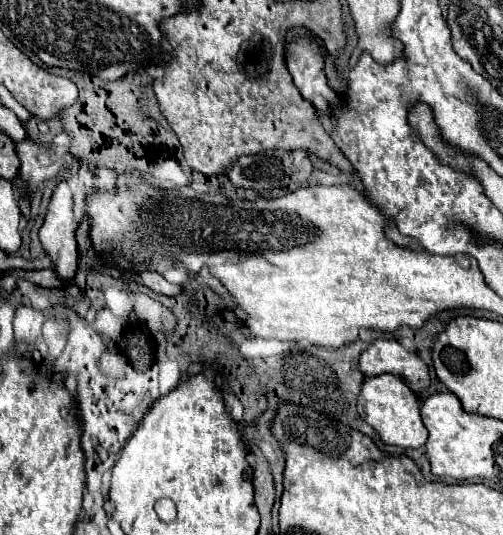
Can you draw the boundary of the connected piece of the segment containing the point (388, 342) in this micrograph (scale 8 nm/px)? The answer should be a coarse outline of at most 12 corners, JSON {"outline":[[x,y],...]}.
{"outline":[[395,339],[359,357],[363,375],[393,373],[411,391],[429,387],[429,369]]}

